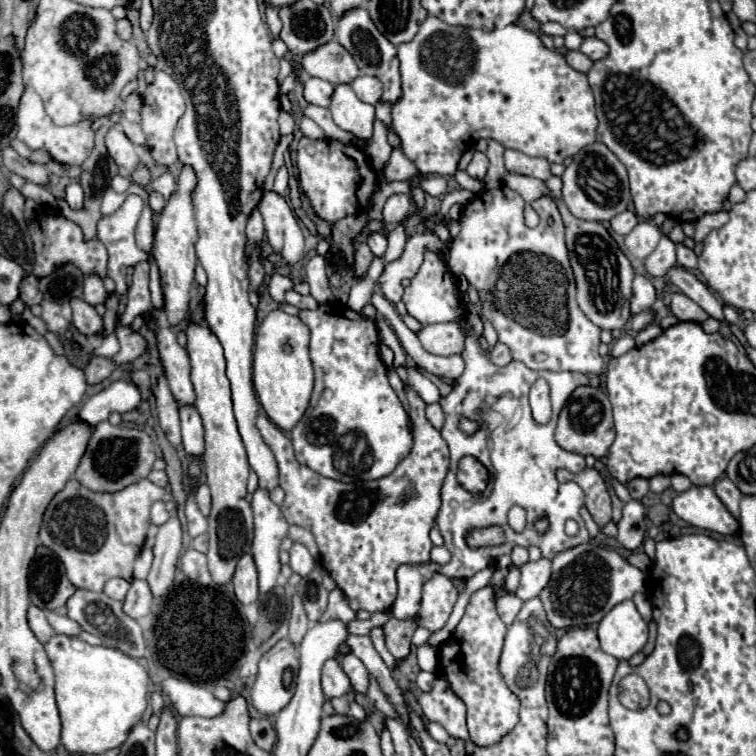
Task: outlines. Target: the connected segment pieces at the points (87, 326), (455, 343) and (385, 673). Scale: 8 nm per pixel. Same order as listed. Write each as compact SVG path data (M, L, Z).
M80 298L70 300L72 306L72 324L80 334L102 334L102 318L96 314L94 306Z
M426 324L416 332L416 336L428 352L440 356L460 354L464 346L464 332L460 330L460 324Z
M350 636L346 640L346 644L366 664L366 668L370 670L370 674L378 680L380 688L384 690L384 694L388 696L388 700L394 704L396 712L400 714L402 724L408 724L408 714L406 714L406 704L404 704L404 698L402 698L402 690L392 680L392 674L390 674L388 666L384 664L384 660L380 658L380 654L376 652L370 636Z

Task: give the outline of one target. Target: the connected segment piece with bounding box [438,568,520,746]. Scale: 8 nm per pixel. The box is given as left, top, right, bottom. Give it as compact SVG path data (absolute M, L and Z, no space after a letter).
M496 568L488 586L476 590L464 610L462 620L452 632L450 640L444 642L438 650L440 672L444 680L450 684L452 692L466 704L468 710L468 732L470 740L476 746L494 746L518 724L520 700L506 686L498 662L502 654L502 644L506 636L506 624L500 620L496 612L496 590L504 586L508 570Z

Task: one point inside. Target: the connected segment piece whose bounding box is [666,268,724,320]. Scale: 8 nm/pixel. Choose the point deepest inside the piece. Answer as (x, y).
(686, 281)

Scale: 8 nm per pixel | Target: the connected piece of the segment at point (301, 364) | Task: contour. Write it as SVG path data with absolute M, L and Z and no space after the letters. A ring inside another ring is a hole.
M272 310L256 330L254 374L252 374L254 390L268 418L280 430L286 432L292 430L304 416L312 396L314 372L308 356L308 340L310 340L308 326L298 316L290 316L282 310ZM286 346L290 346L290 352L286 350Z

